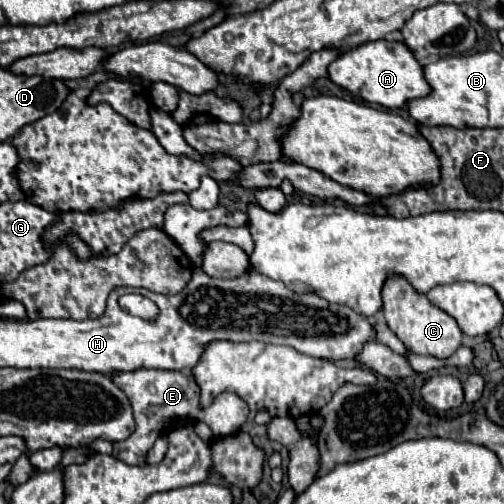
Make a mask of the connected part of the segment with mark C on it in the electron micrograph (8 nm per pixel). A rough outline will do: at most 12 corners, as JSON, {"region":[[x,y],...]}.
{"region":[[403,277],[383,287],[383,317],[415,355],[447,359],[461,329]]}

